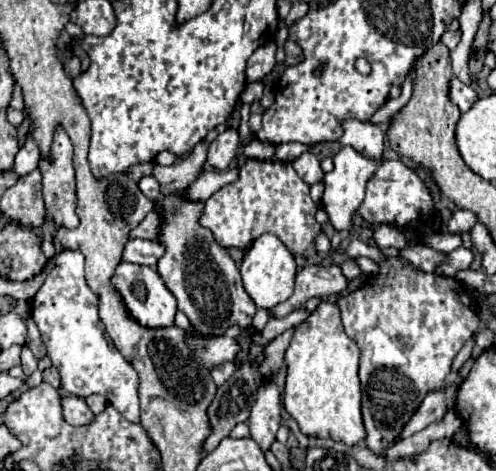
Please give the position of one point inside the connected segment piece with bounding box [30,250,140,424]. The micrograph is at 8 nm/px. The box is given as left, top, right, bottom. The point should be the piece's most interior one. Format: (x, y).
(65, 309)

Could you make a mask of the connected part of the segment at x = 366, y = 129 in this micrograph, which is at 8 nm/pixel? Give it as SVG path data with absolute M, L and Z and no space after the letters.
M346 120L342 122L344 136L340 138L340 144L348 144L354 150L358 150L362 156L382 162L384 156L384 132L380 126L360 120Z

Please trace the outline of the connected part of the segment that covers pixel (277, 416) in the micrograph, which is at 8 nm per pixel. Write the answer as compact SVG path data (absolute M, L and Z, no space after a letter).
M274 382L262 384L258 390L256 404L252 406L252 414L248 418L250 436L258 442L262 450L270 450L272 442L276 440L276 430L281 419L281 393L274 386Z

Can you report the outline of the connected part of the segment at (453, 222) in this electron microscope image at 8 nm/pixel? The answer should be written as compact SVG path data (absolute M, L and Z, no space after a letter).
M456 210L456 212L452 212L448 226L450 226L452 234L462 234L462 232L468 232L476 222L478 222L478 218L470 210Z

